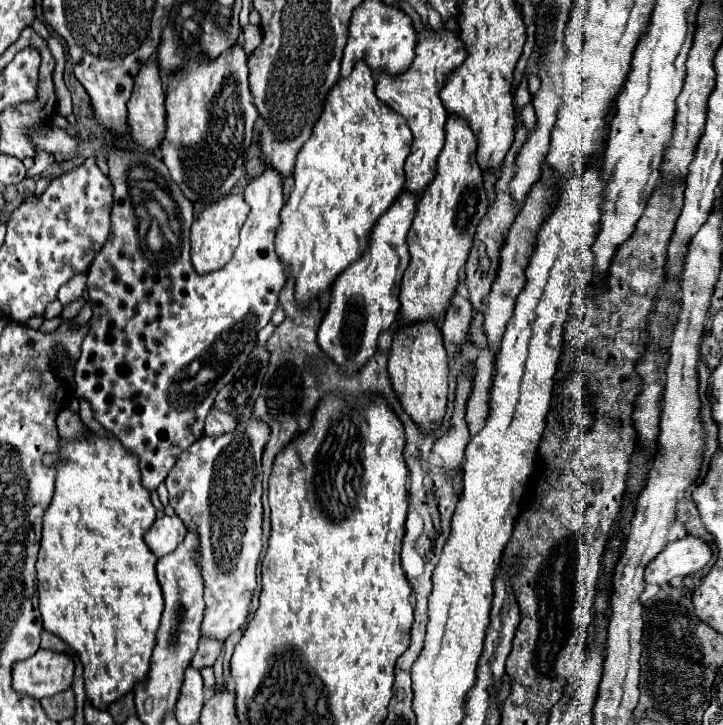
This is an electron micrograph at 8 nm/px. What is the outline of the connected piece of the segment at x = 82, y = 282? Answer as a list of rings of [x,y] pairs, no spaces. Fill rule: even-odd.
[[[76,275],[76,277],[70,279],[64,287],[60,287],[60,291],[58,291],[58,301],[66,307],[66,305],[70,305],[72,301],[82,299],[84,287],[86,287],[86,275]]]

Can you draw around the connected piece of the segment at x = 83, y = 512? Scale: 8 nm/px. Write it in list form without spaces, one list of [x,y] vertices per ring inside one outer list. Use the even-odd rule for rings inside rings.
[[[90,431],[90,437],[84,437],[84,439],[78,439],[78,441],[60,439],[60,449],[56,453],[46,453],[44,455],[44,465],[56,465],[56,491],[54,491],[54,497],[52,497],[48,509],[44,511],[44,519],[42,519],[42,539],[40,539],[40,551],[38,551],[38,561],[36,561],[38,607],[40,607],[40,613],[42,613],[44,629],[58,635],[58,637],[62,637],[80,655],[80,661],[84,665],[86,697],[90,699],[90,703],[94,707],[106,709],[112,701],[116,701],[124,693],[132,691],[134,685],[144,679],[144,675],[148,673],[148,667],[150,667],[150,655],[152,655],[152,647],[156,643],[156,627],[160,623],[160,615],[162,615],[162,609],[164,609],[162,591],[160,591],[160,585],[158,585],[158,579],[156,579],[156,573],[154,573],[156,555],[144,543],[144,533],[152,527],[152,523],[156,519],[156,509],[150,501],[150,491],[142,485],[138,457],[134,453],[130,453],[116,437],[98,437],[96,433]],[[58,459],[66,459],[66,461],[56,465]]]

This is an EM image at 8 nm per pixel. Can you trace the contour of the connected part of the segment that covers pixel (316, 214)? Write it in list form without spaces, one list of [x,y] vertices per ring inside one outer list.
[[[358,61],[348,77],[342,77],[336,87],[326,95],[324,111],[312,129],[310,139],[296,155],[294,187],[282,207],[282,225],[276,233],[276,253],[290,267],[290,275],[296,281],[296,299],[308,303],[326,291],[334,279],[360,257],[368,247],[368,233],[378,217],[398,199],[404,189],[404,161],[412,147],[412,133],[404,119],[382,103],[374,93],[372,69]]]

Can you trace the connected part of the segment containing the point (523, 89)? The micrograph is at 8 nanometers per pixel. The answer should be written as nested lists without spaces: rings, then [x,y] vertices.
[[[522,81],[520,87],[518,87],[518,91],[516,91],[516,119],[520,119],[520,109],[522,109],[526,103],[530,103],[530,101],[532,101],[532,95],[528,93],[528,87],[526,87],[526,83]]]

